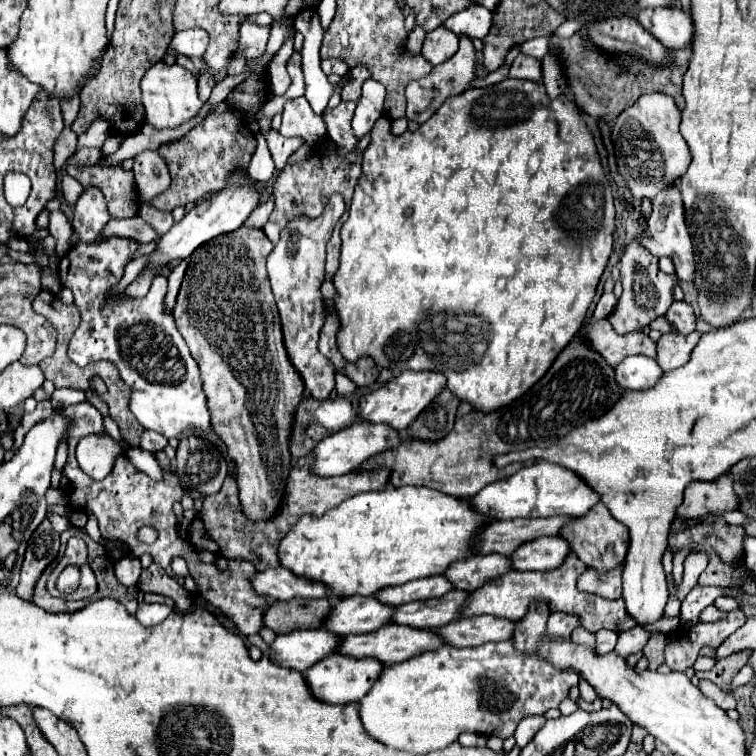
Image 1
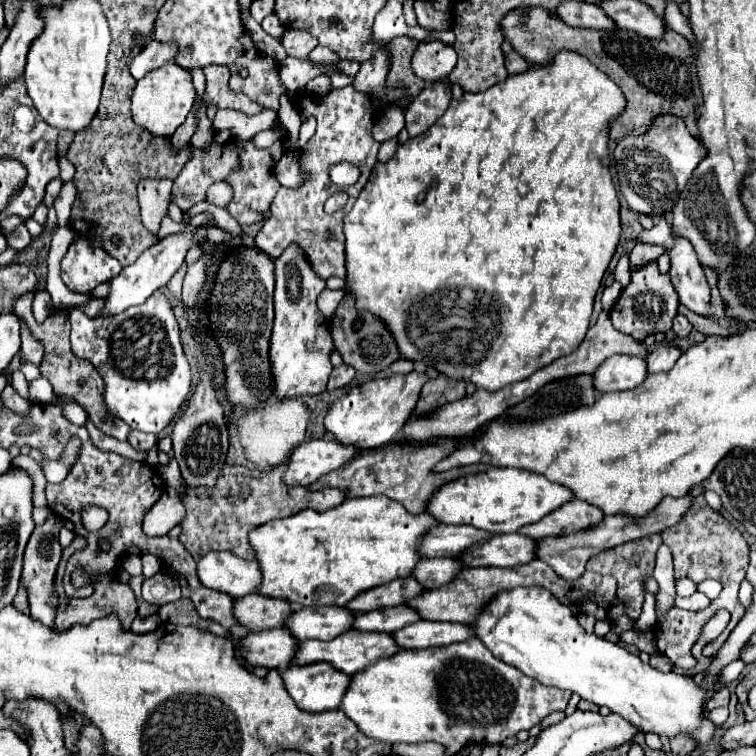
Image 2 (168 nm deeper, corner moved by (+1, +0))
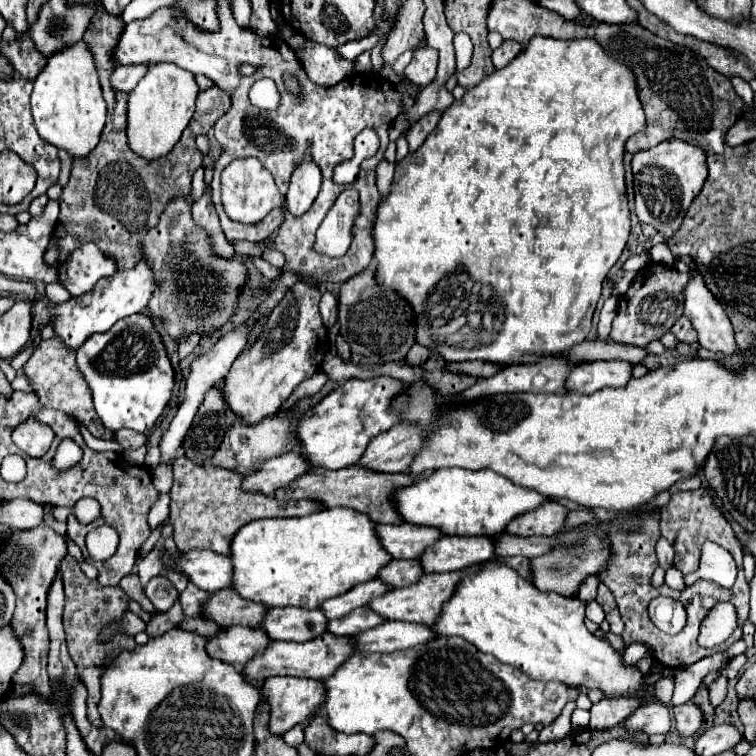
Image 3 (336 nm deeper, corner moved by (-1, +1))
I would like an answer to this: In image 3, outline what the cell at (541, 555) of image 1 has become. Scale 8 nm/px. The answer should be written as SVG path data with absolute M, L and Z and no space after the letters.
M445 536L421 556L425 572L453 572L495 558L491 536Z

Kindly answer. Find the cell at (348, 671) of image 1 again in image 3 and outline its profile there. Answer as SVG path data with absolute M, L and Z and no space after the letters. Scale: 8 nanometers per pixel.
M275 676L275 678L267 678L263 688L261 688L263 698L267 698L269 706L271 706L271 720L269 720L269 730L277 736L281 736L283 732L287 732L289 728L293 728L295 724L303 722L305 718L309 718L311 714L315 714L317 710L323 710L325 700L327 700L327 692L321 684L321 680L311 680L311 678L291 678L291 676Z

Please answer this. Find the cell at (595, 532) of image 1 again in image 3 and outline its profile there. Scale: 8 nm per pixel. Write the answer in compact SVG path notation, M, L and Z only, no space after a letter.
M547 502L543 508L535 512L527 512L527 516L519 516L507 526L507 532L513 536L553 536L567 522L569 510L559 502Z

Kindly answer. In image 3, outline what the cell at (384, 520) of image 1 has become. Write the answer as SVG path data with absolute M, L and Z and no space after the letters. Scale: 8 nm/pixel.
M327 508L301 518L255 520L243 526L235 534L235 540L231 542L231 560L235 572L233 588L243 598L261 602L267 608L273 606L321 608L325 600L341 596L361 582L379 578L381 568L389 564L393 558L379 540L377 524L365 512L357 512L353 508Z

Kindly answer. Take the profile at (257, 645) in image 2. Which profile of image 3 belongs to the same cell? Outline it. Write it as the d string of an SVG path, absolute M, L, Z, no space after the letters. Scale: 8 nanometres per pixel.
M239 626L221 630L215 638L211 638L207 650L213 658L233 664L237 670L241 670L255 658L257 652L263 652L267 644L271 644L271 638L265 636L263 628Z

